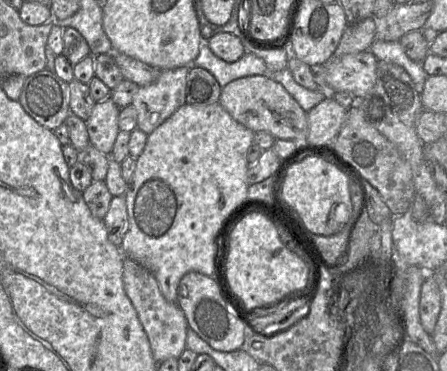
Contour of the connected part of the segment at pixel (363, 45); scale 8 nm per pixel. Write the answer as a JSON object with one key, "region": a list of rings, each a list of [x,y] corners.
{"region":[[[373,17],[358,23],[348,24],[332,58],[339,59],[346,54],[354,54],[370,49],[375,40],[376,24]]]}

